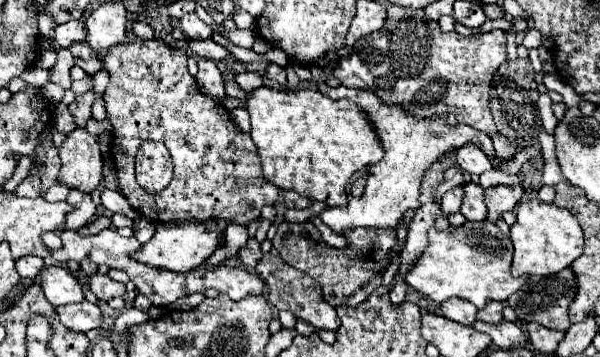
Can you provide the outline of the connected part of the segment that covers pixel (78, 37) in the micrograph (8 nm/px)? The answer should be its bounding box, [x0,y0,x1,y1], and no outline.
[52,19,86,47]

